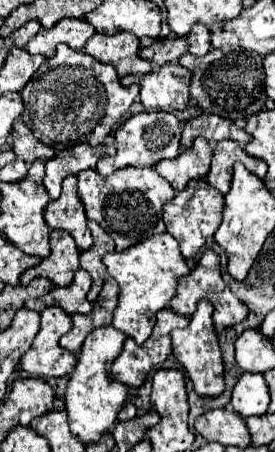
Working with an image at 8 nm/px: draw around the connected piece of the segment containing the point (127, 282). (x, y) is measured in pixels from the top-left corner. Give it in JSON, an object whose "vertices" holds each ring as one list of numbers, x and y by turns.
{"vertices":[[166,232,160,236,146,238,124,252,106,254,102,262,106,264,108,274,120,286,120,298,114,310,112,326,116,326,126,336,134,338,136,344,144,344,144,340,152,334,156,312,168,306,168,302,176,296,178,278,190,272,186,260,180,254,180,244]]}

